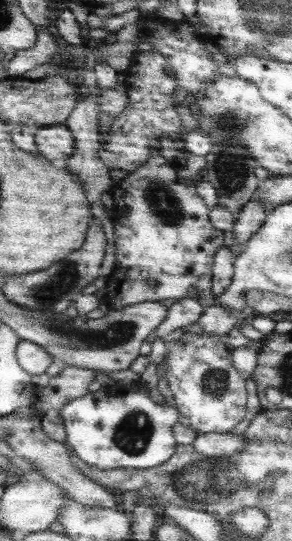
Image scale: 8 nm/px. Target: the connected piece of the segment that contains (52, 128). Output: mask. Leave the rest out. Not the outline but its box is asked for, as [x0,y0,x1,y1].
[33,124,74,168]

